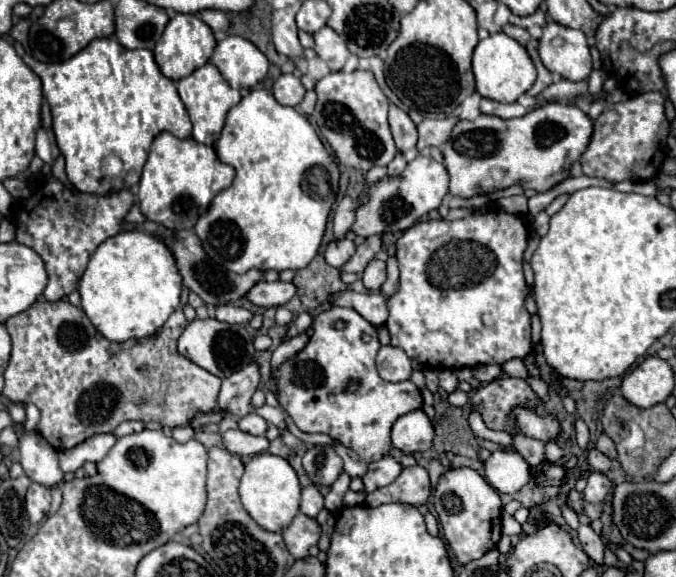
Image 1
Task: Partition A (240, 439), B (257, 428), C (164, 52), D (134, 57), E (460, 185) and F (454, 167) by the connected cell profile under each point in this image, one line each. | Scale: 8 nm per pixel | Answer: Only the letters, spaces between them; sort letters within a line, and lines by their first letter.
A
B
C
D
E F

